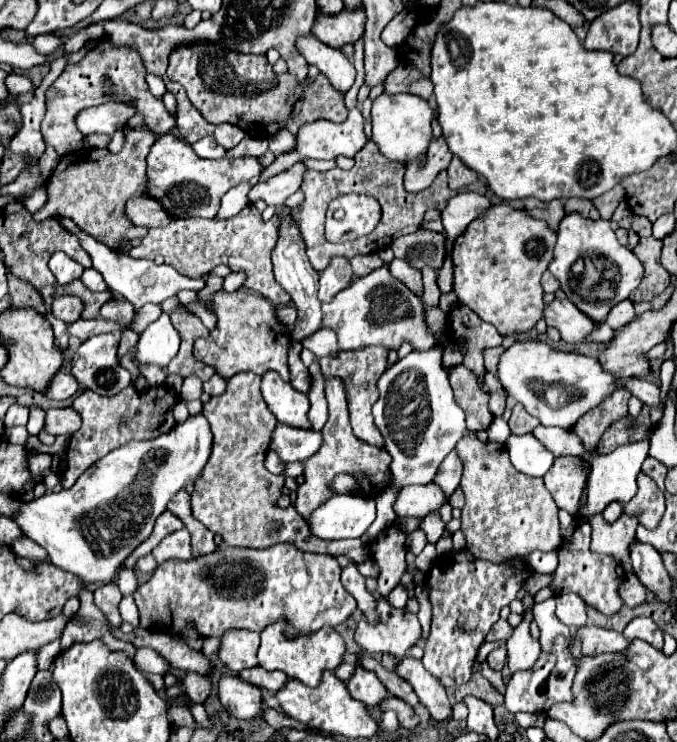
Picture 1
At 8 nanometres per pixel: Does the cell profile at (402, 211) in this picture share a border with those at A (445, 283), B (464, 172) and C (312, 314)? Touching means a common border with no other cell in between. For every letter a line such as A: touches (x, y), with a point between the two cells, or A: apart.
A: apart
B: touches (448, 185)
C: touches (304, 244)

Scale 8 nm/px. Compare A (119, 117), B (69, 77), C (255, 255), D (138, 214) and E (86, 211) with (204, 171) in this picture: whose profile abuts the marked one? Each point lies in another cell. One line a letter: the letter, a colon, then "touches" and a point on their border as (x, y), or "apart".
A: apart
B: touches (165, 133)
C: touches (194, 216)
D: touches (161, 205)
E: touches (146, 165)

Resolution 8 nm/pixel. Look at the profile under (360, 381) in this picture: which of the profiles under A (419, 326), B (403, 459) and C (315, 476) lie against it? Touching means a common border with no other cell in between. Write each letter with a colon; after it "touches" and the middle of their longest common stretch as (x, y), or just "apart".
A: touches (366, 347)
B: touches (371, 408)
C: touches (348, 412)

